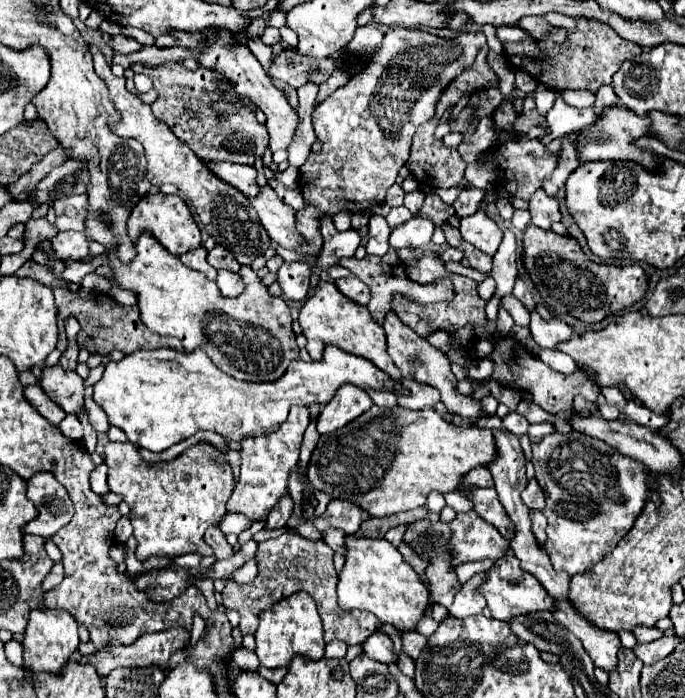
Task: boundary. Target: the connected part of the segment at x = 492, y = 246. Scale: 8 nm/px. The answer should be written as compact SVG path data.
M487 189L485 191L485 199L481 201L477 213L463 217L461 219L461 237L471 243L473 247L481 249L487 255L495 255L501 239L503 239L503 231L497 227L497 223L493 219L487 217L485 209L489 203L495 201L495 191Z

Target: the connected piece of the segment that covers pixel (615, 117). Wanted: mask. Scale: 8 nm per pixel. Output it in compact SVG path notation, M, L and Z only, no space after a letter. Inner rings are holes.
M609 107L607 111L603 111L597 117L593 127L589 127L587 131L581 131L579 145L577 145L579 157L581 157L581 161L605 161L605 159L609 159L609 161L635 161L647 169L655 169L657 167L655 155L651 151L645 151L645 149L631 145L633 139L647 135L647 129L649 129L649 119L637 117L633 111L623 109L623 107Z

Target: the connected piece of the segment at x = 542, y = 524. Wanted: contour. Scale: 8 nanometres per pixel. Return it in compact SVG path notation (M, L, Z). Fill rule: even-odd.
M531 511L531 521L533 521L533 533L539 539L539 545L545 543L545 527L547 527L547 519L541 511Z

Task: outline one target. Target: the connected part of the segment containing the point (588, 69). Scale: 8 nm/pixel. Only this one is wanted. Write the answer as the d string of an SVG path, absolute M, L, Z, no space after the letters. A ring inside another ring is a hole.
M581 19L577 21L577 31L565 31L565 29L559 29L559 31L551 31L551 35L547 39L533 39L533 37L527 37L525 41L521 43L503 43L505 47L505 57L509 59L509 63L515 67L515 69L523 69L527 71L529 75L533 75L539 83L547 85L549 89L581 89L581 91L589 91L589 93L597 93L597 89L601 85L611 85L611 77L619 71L619 67L623 65L623 61L627 59L633 59L641 53L641 47L619 37L615 33L615 29L611 29L607 23L599 23L599 21L587 21L587 19Z

